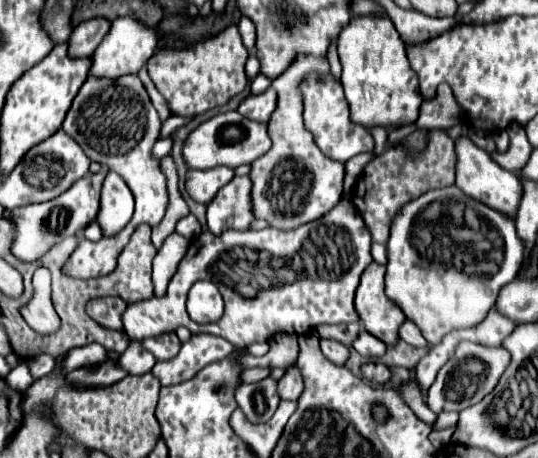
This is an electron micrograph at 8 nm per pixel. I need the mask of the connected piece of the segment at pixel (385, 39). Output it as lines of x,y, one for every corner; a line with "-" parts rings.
353,16
337,36
337,50
343,66
341,84
353,122
367,128
377,124
395,128
417,120
423,100
417,74
413,74
413,68
409,66
405,44
389,16

